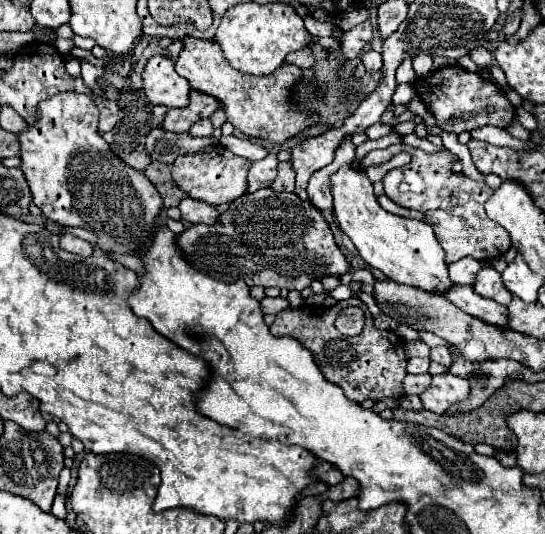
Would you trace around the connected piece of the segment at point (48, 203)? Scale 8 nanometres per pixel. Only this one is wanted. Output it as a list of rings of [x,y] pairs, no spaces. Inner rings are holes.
[[[65,92],[39,102],[39,120],[35,120],[35,124],[27,126],[17,136],[21,150],[21,170],[31,186],[33,202],[43,212],[43,216],[61,226],[91,228],[91,232],[95,232],[99,238],[99,248],[103,252],[121,250],[123,254],[133,254],[135,250],[147,250],[153,240],[151,236],[155,234],[155,218],[163,208],[163,200],[143,172],[129,168],[111,152],[97,132],[97,120],[97,104],[87,94]]]

